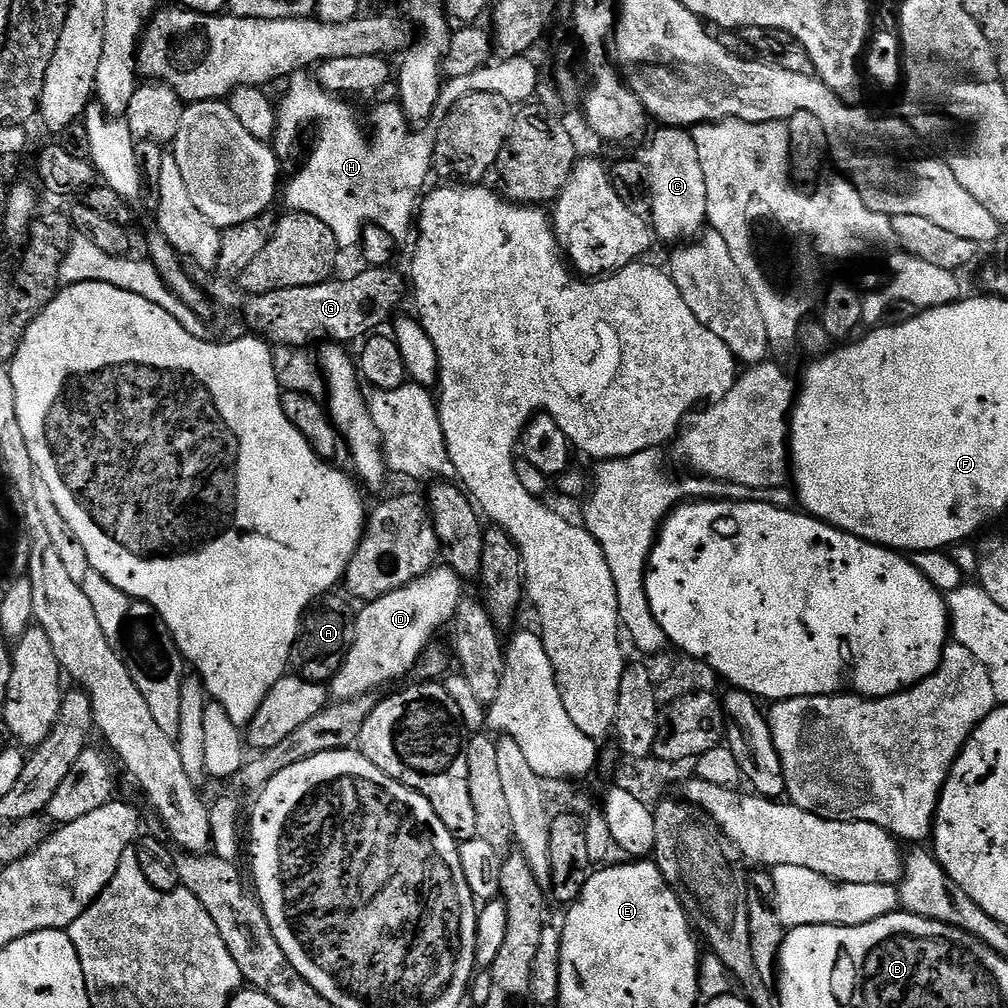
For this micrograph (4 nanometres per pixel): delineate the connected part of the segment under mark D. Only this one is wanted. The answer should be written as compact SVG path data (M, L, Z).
M437 566L425 576L419 576L416 580L406 586L388 592L385 596L380 596L377 600L367 601L363 605L364 609L356 612L356 637L354 646L350 646L348 656L344 660L343 666L337 670L336 675L330 681L330 692L337 701L357 700L360 696L367 696L375 693L375 688L380 688L383 684L388 684L391 680L396 680L399 676L404 676L415 669L418 658L424 653L424 649L433 643L436 631L443 624L451 625L456 619L456 611L461 600L465 599L465 585L460 579L460 575L453 568L447 566Z

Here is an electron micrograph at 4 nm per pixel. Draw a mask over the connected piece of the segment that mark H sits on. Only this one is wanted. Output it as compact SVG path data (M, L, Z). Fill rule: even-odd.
M297 74L287 81L288 89L284 92L284 97L278 100L278 107L276 109L276 134L274 137L274 148L277 153L283 154L288 152L296 144L296 139L300 136L300 131L303 130L307 124L312 124L315 121L320 122L320 141L316 144L316 149L308 156L308 161L300 168L300 173L293 178L288 184L288 205L287 207L294 212L305 212L306 214L314 214L314 218L322 218L322 222L326 222L326 226L330 226L330 230L334 230L334 238L338 242L338 246L342 250L348 250L361 243L366 223L372 222L379 225L380 228L386 230L392 238L396 240L397 251L401 255L413 255L415 253L415 245L411 240L411 236L414 230L414 217L418 210L418 203L423 193L422 188L425 186L429 174L433 173L435 165L435 149L436 149L436 133L437 131L430 126L422 126L414 129L411 121L405 115L404 110L400 107L397 101L384 102L378 105L372 114L372 134L374 138L368 140L363 134L359 124L354 118L353 112L340 101L341 99L334 98L333 93L324 91L319 84L316 83L315 79L308 74Z

